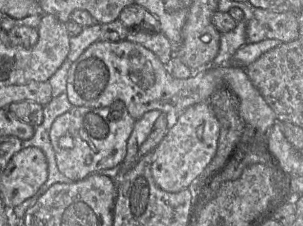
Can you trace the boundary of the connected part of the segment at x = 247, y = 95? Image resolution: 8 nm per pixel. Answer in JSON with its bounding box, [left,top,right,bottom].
[66,40,276,138]

